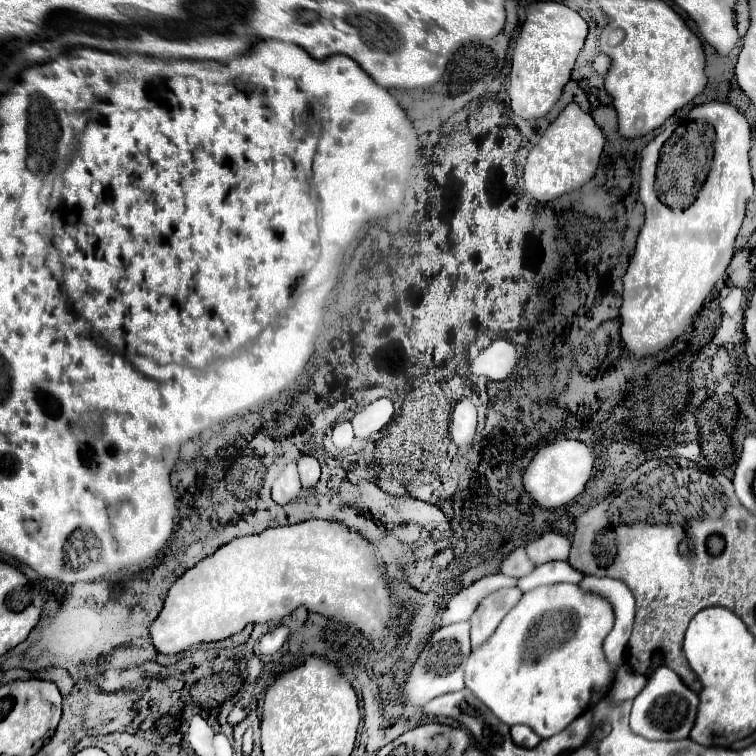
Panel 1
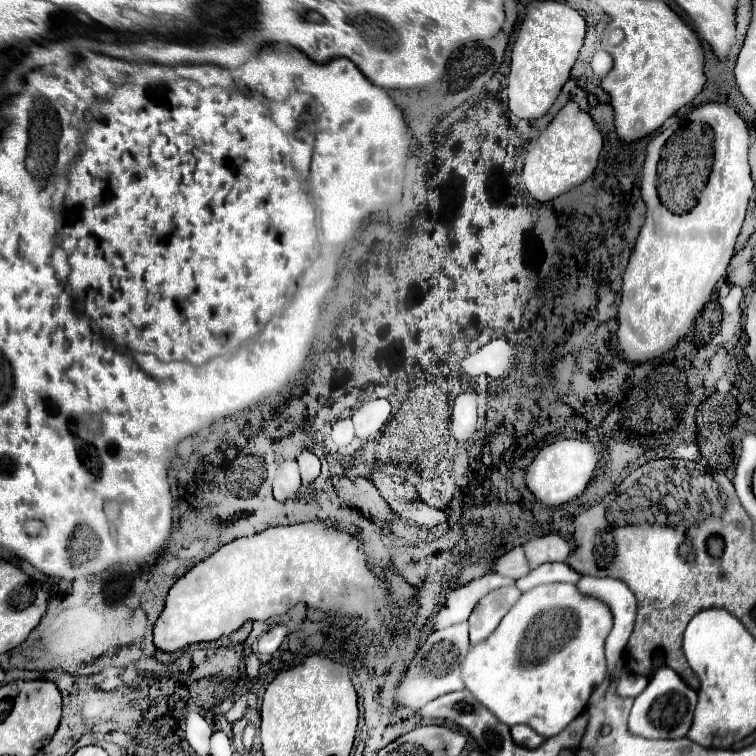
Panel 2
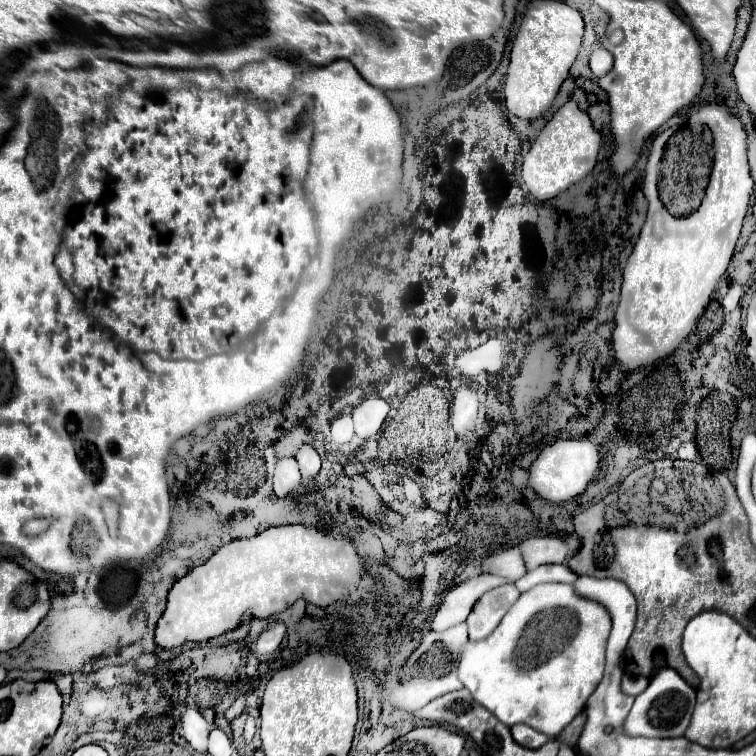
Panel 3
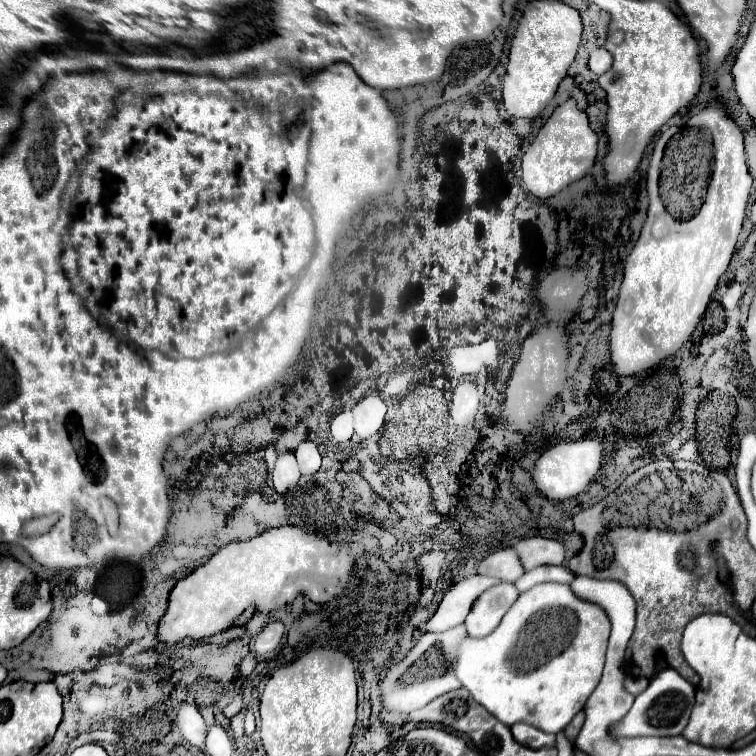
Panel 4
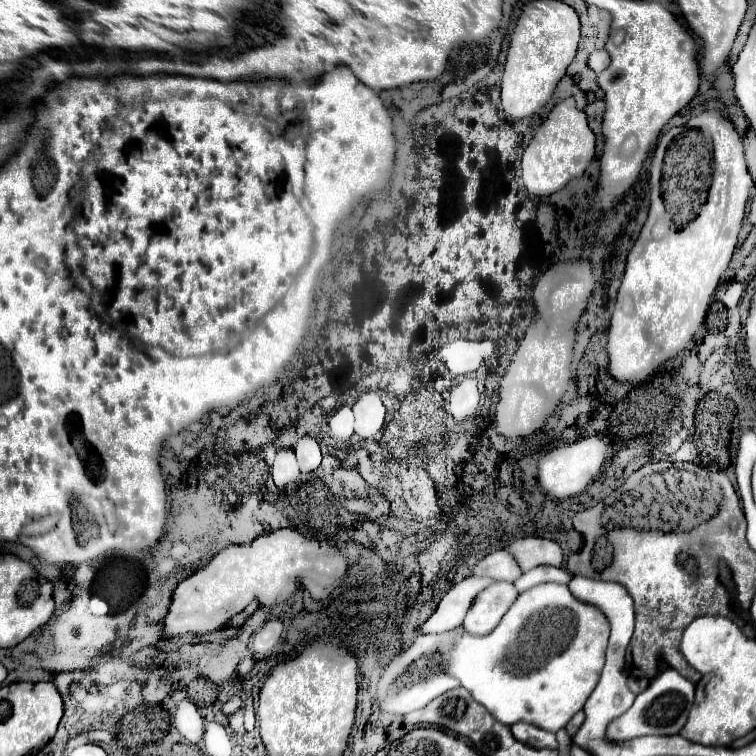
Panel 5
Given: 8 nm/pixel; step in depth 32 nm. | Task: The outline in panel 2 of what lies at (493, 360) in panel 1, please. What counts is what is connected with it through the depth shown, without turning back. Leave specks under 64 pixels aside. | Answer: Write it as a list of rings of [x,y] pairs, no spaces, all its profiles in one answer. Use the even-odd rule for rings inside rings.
[[[490,340],[482,346],[474,356],[474,366],[470,374],[484,372],[492,378],[502,378],[508,374],[512,360],[516,358],[516,350],[506,340]],[[480,368],[480,370],[478,370]]]

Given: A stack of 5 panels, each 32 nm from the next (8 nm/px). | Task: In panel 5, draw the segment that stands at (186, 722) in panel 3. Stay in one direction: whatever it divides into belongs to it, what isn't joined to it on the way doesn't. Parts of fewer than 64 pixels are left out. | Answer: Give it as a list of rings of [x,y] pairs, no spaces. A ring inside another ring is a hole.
[[[180,700],[174,712],[174,726],[176,730],[190,742],[198,742],[204,734],[204,720],[198,714],[196,706],[190,700]]]

